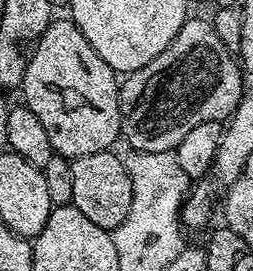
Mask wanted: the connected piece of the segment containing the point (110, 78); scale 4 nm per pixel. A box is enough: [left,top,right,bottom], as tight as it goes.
[22,18,121,161]

